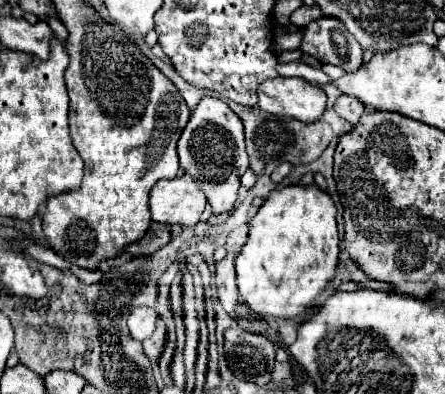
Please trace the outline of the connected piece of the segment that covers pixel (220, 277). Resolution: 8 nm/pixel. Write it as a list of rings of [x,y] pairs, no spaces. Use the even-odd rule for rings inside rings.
[[[227,254],[225,260],[217,262],[217,290],[219,290],[219,302],[223,308],[231,314],[237,304],[237,284],[235,284],[235,262],[233,254]]]

